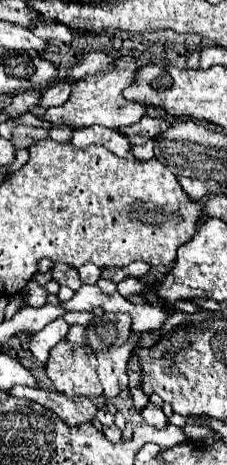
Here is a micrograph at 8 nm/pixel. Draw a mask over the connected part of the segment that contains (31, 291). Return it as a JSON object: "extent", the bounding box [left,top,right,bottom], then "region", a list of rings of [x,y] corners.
{"extent":[21,280,47,308],"region":[[[29,280],[25,290],[21,292],[21,296],[23,296],[25,304],[29,304],[33,308],[41,308],[45,304],[45,300],[41,300],[41,298],[47,296],[47,290],[43,286],[39,286],[35,280]]]}

